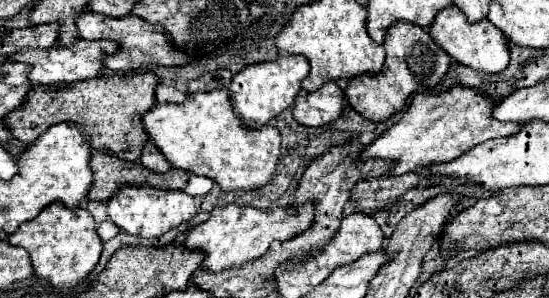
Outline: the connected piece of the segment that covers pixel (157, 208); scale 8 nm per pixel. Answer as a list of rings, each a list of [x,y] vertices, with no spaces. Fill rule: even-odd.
[[[123,186],[115,192],[115,196],[109,200],[109,218],[113,224],[117,224],[123,232],[141,236],[141,238],[157,238],[165,234],[167,230],[191,220],[197,214],[193,196],[181,192],[181,190],[157,190],[149,186]]]

